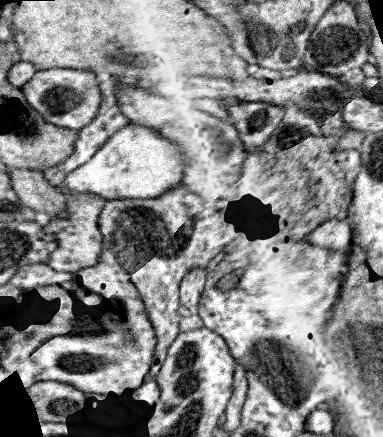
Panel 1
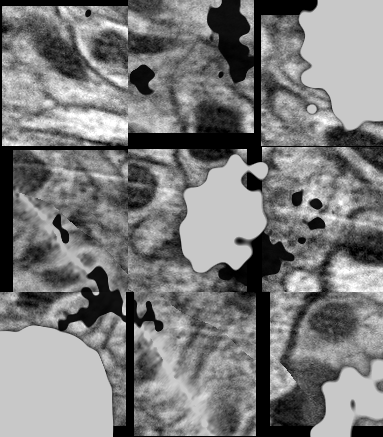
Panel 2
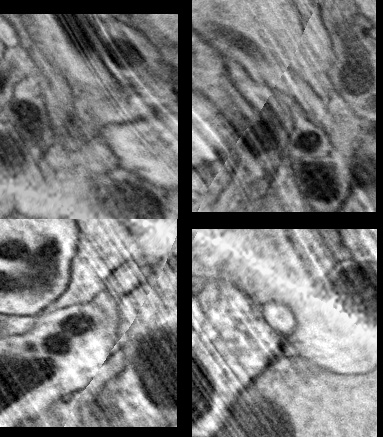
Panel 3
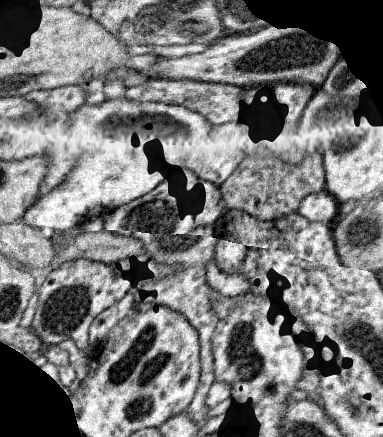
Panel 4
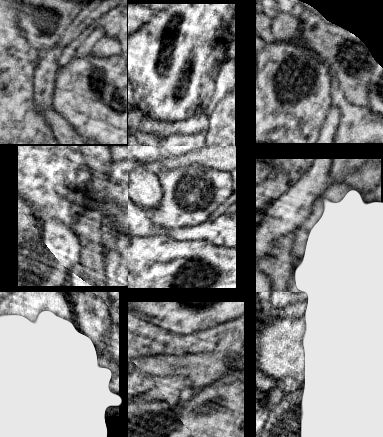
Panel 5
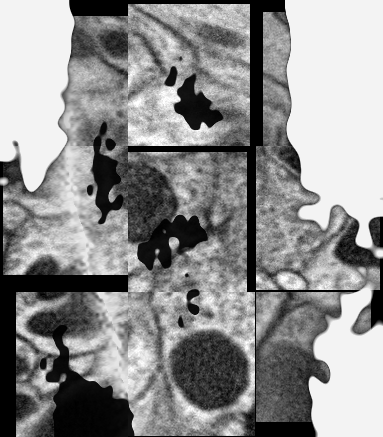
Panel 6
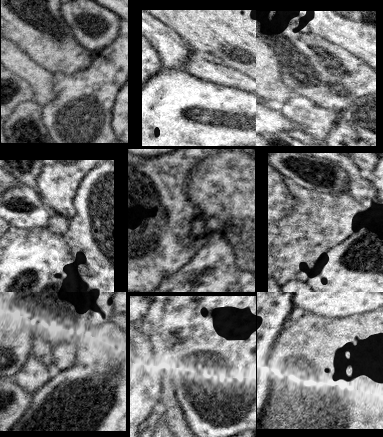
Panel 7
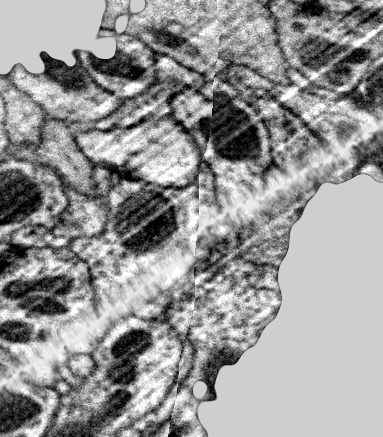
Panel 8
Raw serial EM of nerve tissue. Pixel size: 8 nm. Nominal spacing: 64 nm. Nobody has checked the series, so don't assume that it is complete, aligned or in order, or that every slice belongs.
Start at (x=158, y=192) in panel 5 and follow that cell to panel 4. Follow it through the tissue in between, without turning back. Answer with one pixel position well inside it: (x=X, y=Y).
(x=231, y=252)

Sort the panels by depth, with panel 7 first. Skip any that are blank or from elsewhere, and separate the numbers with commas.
7, 6, 3, 1, 8, 4, 2, 5

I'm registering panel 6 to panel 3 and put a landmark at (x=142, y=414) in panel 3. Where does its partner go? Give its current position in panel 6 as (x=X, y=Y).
(x=198, y=424)

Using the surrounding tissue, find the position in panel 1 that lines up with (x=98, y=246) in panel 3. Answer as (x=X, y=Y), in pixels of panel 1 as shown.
(x=155, y=287)

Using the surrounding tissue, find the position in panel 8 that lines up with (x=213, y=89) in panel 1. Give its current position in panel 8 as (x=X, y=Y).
(x=257, y=84)

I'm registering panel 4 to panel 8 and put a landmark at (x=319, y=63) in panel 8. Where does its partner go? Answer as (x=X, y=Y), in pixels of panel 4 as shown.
(x=160, y=23)

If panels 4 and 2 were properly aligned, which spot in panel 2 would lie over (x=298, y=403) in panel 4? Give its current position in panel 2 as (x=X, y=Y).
(x=149, y=428)

